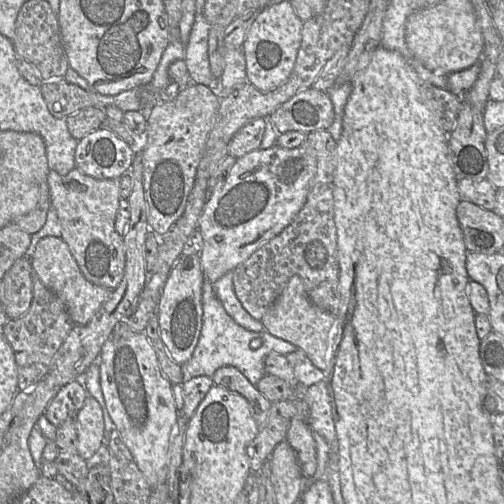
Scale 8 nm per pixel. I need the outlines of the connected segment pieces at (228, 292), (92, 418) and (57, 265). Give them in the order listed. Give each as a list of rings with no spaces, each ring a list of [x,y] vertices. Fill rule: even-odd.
[[[228,271],[216,280],[212,287],[226,312],[237,324],[253,332],[267,332],[262,321],[254,319],[237,298],[233,285],[233,271]]]
[[[87,395],[83,407],[76,413],[77,453],[85,461],[91,458],[103,443],[104,419],[97,400]]]
[[[46,236],[40,239],[30,262],[42,283],[62,300],[74,324],[87,324],[111,295],[111,290],[85,278],[69,246],[61,237]]]

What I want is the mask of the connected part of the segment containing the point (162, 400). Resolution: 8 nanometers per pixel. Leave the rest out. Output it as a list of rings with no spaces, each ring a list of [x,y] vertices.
[[[113,334],[103,344],[98,359],[100,385],[107,411],[139,470],[151,488],[166,467],[172,427],[180,418],[172,392],[173,384],[163,375],[147,336]]]

